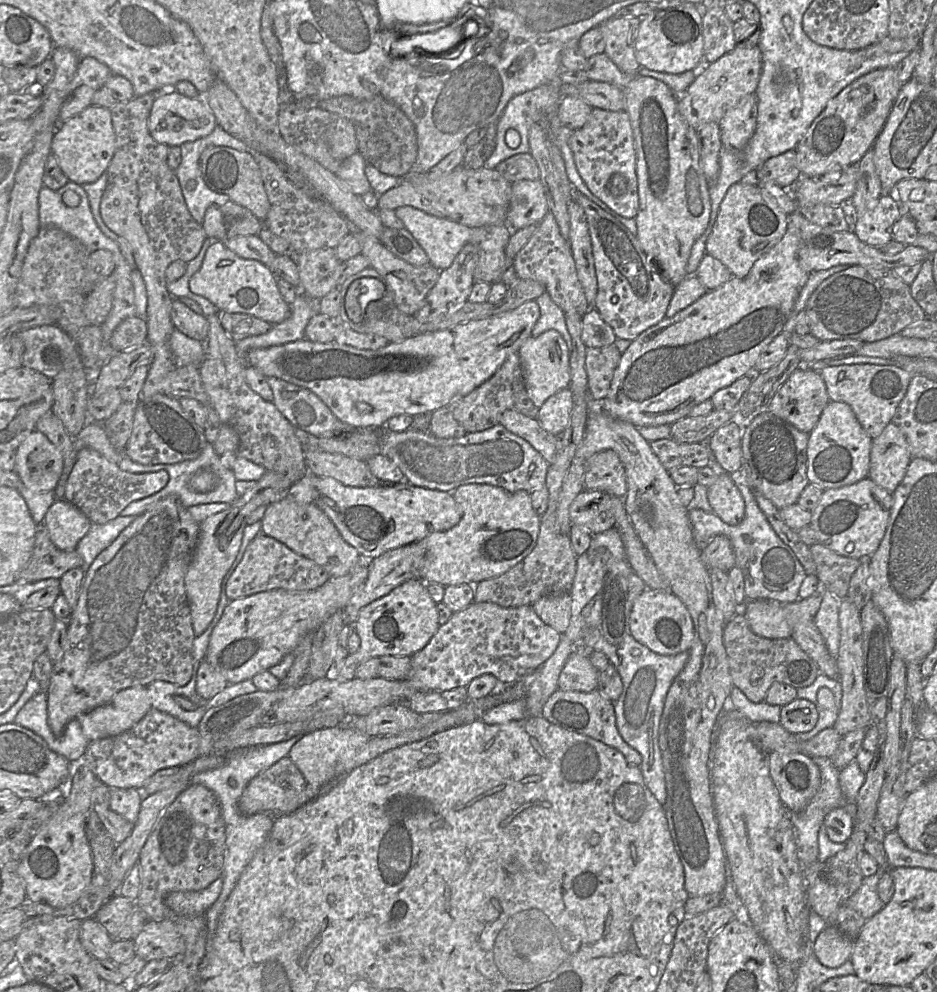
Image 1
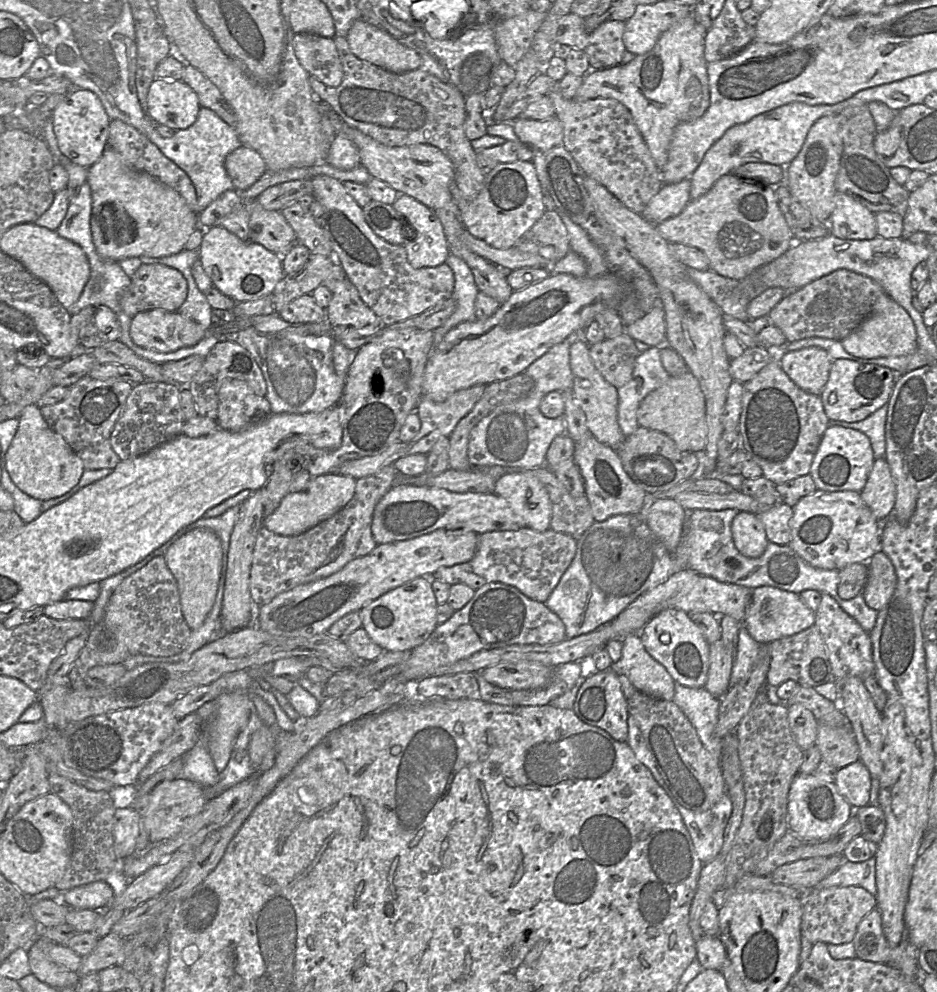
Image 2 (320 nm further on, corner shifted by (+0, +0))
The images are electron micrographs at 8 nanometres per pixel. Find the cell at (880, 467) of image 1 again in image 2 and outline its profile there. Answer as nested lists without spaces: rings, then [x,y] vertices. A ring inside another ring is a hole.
[[[885,457],[875,459],[867,483],[860,494],[878,521],[884,522],[893,517],[896,485]]]

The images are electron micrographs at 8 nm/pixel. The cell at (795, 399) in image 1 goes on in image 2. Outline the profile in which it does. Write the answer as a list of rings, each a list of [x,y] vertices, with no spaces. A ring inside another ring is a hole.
[[[819,347],[779,354],[779,364],[789,378],[805,392],[819,396],[828,381],[832,361]]]

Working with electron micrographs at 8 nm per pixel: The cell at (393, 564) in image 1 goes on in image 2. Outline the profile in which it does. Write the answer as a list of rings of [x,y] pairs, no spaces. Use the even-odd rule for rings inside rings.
[[[524,527],[516,531],[492,531],[478,535],[477,551],[468,562],[442,567],[431,580],[449,585],[466,584],[474,590],[489,583],[514,586],[528,598],[545,602],[572,563],[577,550],[577,539],[549,528],[538,532]]]

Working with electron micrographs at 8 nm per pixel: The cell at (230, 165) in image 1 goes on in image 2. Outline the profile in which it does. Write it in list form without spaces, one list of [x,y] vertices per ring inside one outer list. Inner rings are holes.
[[[298,202],[285,207],[282,215],[296,233],[297,242],[306,246],[311,254],[331,256],[332,247],[324,229],[316,222],[309,209]]]

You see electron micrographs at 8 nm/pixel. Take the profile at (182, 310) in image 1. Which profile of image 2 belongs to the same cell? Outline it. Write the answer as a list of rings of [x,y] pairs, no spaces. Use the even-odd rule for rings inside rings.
[[[141,264],[130,277],[130,285],[120,297],[123,312],[133,317],[138,312],[162,309],[175,312],[187,297],[187,281],[180,271],[162,264]]]

